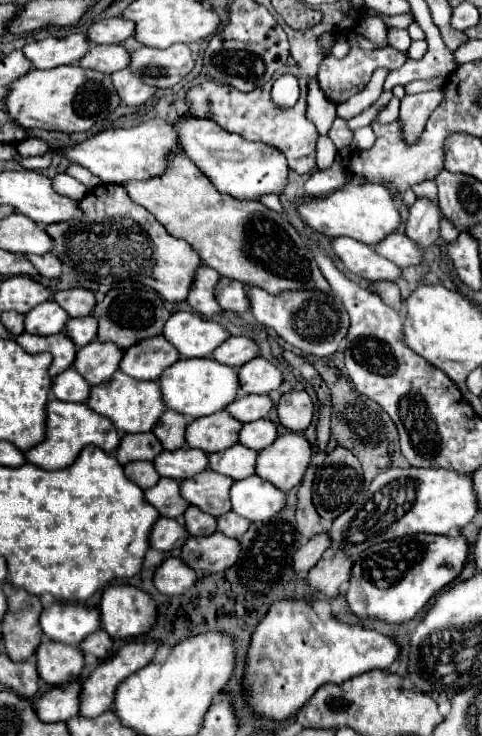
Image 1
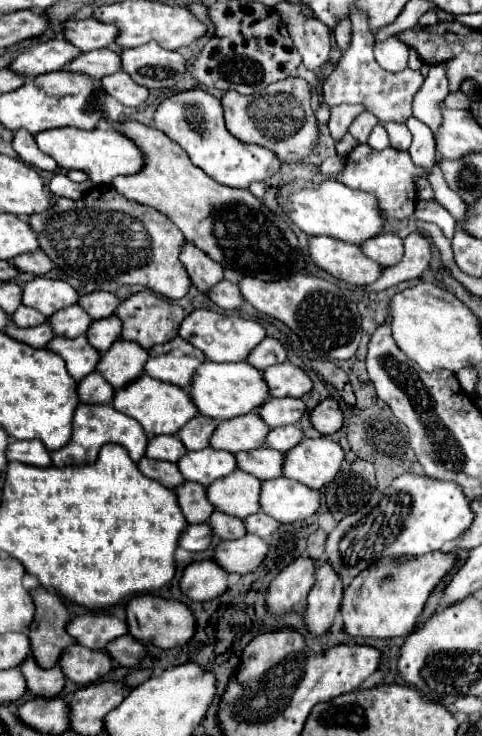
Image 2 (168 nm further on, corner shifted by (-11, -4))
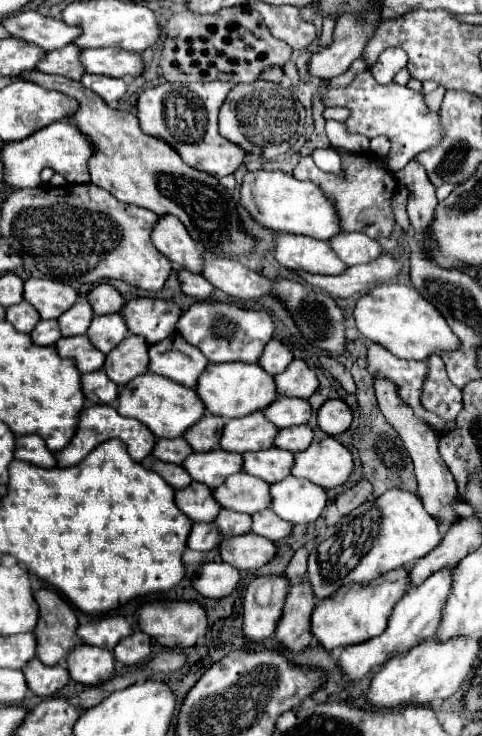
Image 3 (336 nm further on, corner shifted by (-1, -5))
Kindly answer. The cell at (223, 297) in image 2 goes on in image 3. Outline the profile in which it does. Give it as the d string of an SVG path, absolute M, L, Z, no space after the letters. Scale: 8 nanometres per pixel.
M179 269L179 281L183 293L189 297L197 297L199 301L209 301L213 295L213 285L209 285L209 281L205 281L203 275L193 275L185 269Z

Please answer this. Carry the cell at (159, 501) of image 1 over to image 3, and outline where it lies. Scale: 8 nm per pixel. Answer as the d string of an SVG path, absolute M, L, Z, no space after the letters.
M195 481L175 493L175 503L193 523L211 523L221 509L221 505L213 499L211 489Z

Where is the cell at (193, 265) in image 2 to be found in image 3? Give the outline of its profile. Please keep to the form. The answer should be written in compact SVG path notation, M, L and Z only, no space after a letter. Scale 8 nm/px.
M159 217L153 233L151 233L153 245L175 265L181 269L187 269L191 273L201 275L201 265L205 263L205 257L199 253L195 241L189 237L183 223L173 217Z

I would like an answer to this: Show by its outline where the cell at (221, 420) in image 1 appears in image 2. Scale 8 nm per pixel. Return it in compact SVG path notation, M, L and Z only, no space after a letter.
M247 414L231 420L219 422L219 428L211 436L211 446L215 450L225 450L233 454L248 452L265 446L265 438L271 426L263 422L259 414Z

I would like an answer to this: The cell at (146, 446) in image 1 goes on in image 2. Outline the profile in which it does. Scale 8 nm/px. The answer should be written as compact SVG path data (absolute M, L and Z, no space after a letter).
M155 436L149 440L145 456L155 458L155 460L177 462L185 454L187 454L187 448L179 440L179 436Z

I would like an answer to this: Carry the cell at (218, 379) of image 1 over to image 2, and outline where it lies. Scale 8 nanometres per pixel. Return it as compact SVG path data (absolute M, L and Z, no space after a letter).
M203 362L199 372L195 372L195 380L191 384L191 398L199 408L199 414L211 416L215 420L237 418L257 410L269 396L269 386L263 378L263 372L253 368L247 362L237 364L217 364L217 362Z

